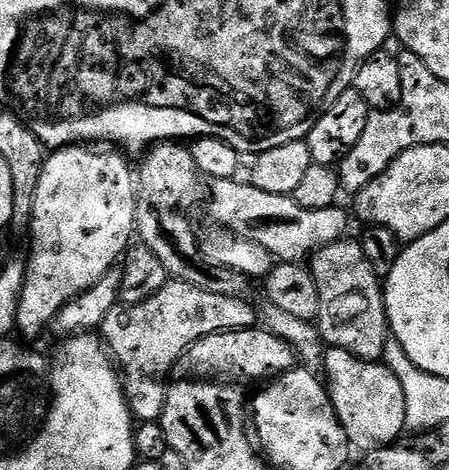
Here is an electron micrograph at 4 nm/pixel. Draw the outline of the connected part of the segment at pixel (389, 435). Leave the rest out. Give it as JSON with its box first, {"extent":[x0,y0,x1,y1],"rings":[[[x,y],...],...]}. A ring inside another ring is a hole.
{"extent":[324,347,406,449],"rings":[[[331,347],[324,355],[324,379],[336,409],[336,417],[351,448],[373,449],[398,442],[406,431],[404,389],[400,389],[396,373],[392,373],[385,362],[357,359],[344,349]]]}

